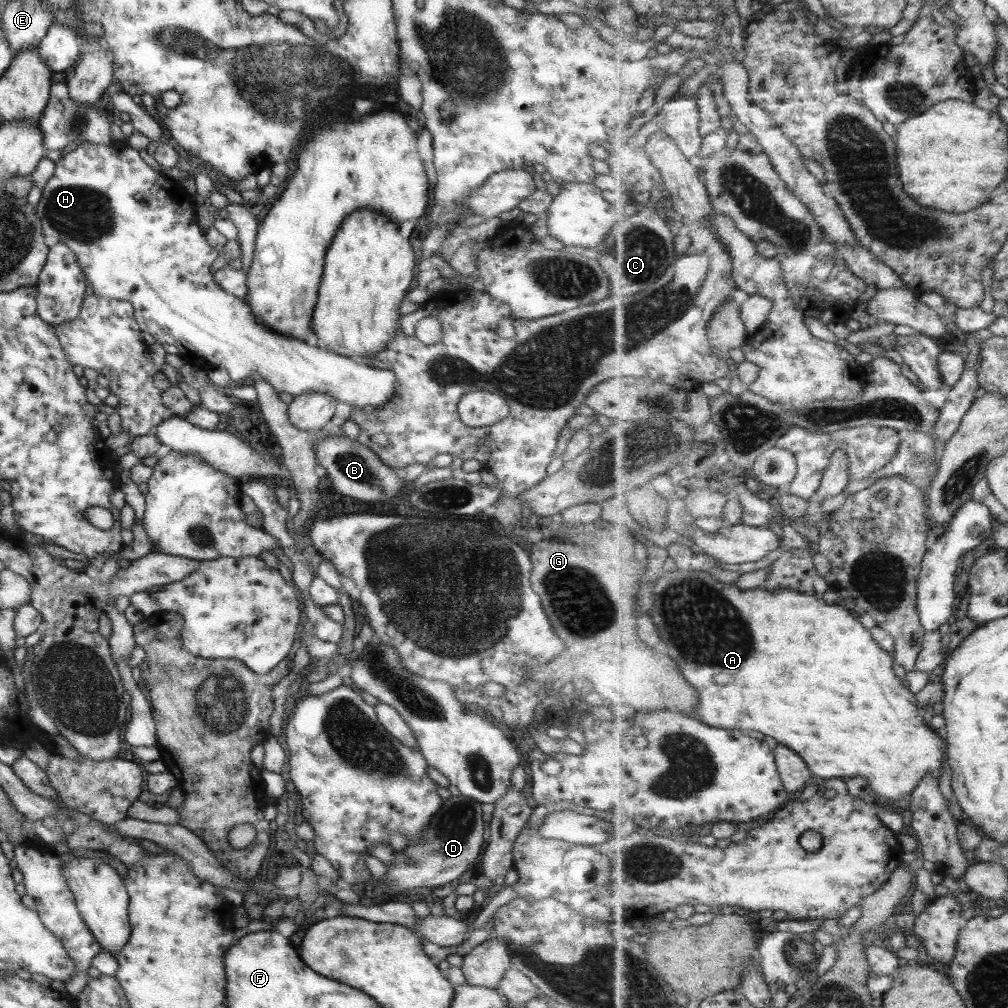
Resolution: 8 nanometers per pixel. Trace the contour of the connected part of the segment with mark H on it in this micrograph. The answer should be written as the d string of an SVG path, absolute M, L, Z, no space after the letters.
M88 142L79 143L76 148L54 162L53 174L47 180L45 186L41 189L41 198L37 202L35 211L38 214L39 224L42 229L43 236L53 236L57 238L59 243L66 244L75 255L77 264L80 266L82 273L86 276L92 286L92 292L100 297L115 299L120 302L127 302L132 306L135 322L138 324L141 332L151 334L159 344L173 344L180 348L181 353L185 357L199 358L197 367L206 369L210 372L216 369L225 370L228 378L233 382L244 382L252 376L258 374L263 380L266 380L277 393L287 392L293 397L303 394L304 392L315 391L334 398L334 401L343 402L351 407L363 409L363 412L371 412L376 406L387 402L394 391L394 376L389 370L381 368L373 368L365 362L351 359L345 355L338 355L332 350L322 345L309 346L303 340L292 339L276 333L268 326L261 324L261 321L254 319L248 304L242 298L235 298L232 294L223 292L212 279L209 273L209 267L218 252L209 246L204 236L204 231L199 228L196 222L196 205L192 195L187 193L179 182L167 179L162 173L157 173L153 168L149 167L132 147L119 150L117 146L103 146L103 144L91 144Z

